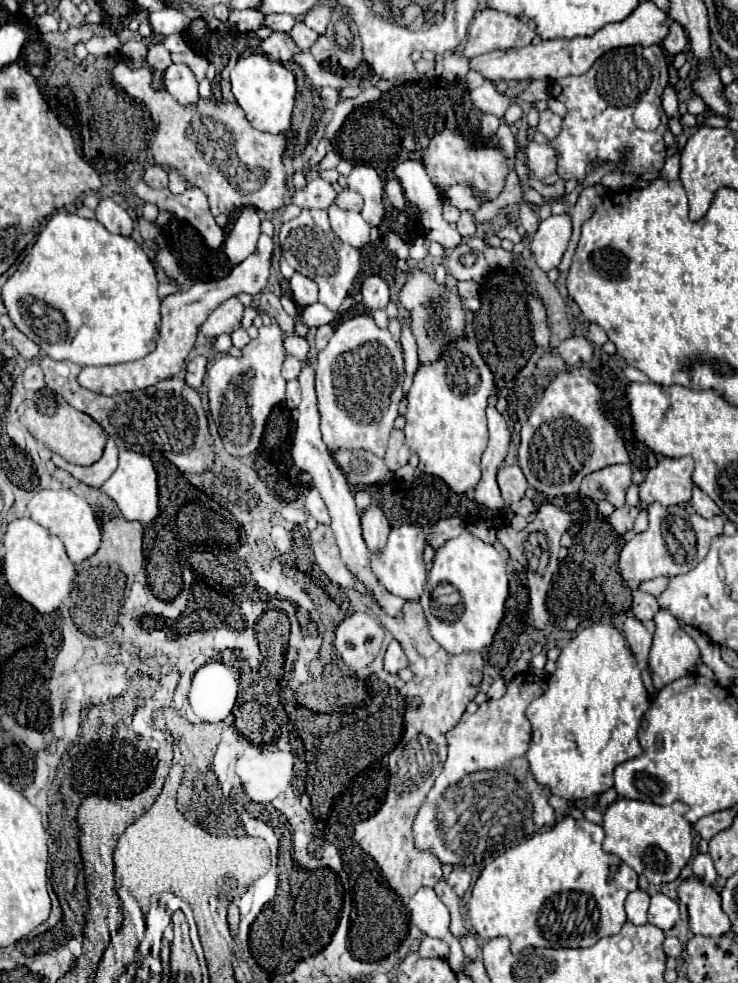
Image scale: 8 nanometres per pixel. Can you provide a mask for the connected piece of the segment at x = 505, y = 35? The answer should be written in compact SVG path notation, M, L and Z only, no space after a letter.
M486 8L476 12L474 22L468 28L468 44L464 48L466 58L474 58L492 50L508 50L528 46L536 32L528 28L518 16Z

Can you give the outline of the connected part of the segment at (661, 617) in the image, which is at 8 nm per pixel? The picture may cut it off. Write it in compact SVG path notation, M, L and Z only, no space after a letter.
M658 610L658 614L654 616L654 622L656 622L656 632L654 632L654 642L650 646L648 672L652 676L654 690L660 690L666 684L670 684L672 680L678 680L682 676L692 674L696 670L698 660L700 660L700 650L698 650L696 642L680 628L682 624L670 612Z

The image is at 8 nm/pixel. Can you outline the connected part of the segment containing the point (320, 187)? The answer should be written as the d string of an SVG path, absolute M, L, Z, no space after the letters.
M314 178L304 190L296 190L292 194L292 204L298 204L300 208L328 208L334 202L334 198L334 188L322 178Z

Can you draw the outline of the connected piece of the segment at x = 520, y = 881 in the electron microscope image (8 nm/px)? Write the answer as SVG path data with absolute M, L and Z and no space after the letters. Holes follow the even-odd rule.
M566 816L546 832L534 834L494 858L480 872L468 900L468 916L476 934L482 940L506 936L512 942L512 952L520 952L526 946L554 944L576 948L576 940L582 940L584 926L588 924L586 912L592 916L592 924L586 926L584 946L620 932L626 922L624 900L638 888L638 874L620 858L604 852L602 840L604 830L600 824ZM562 892L572 894L550 900Z

